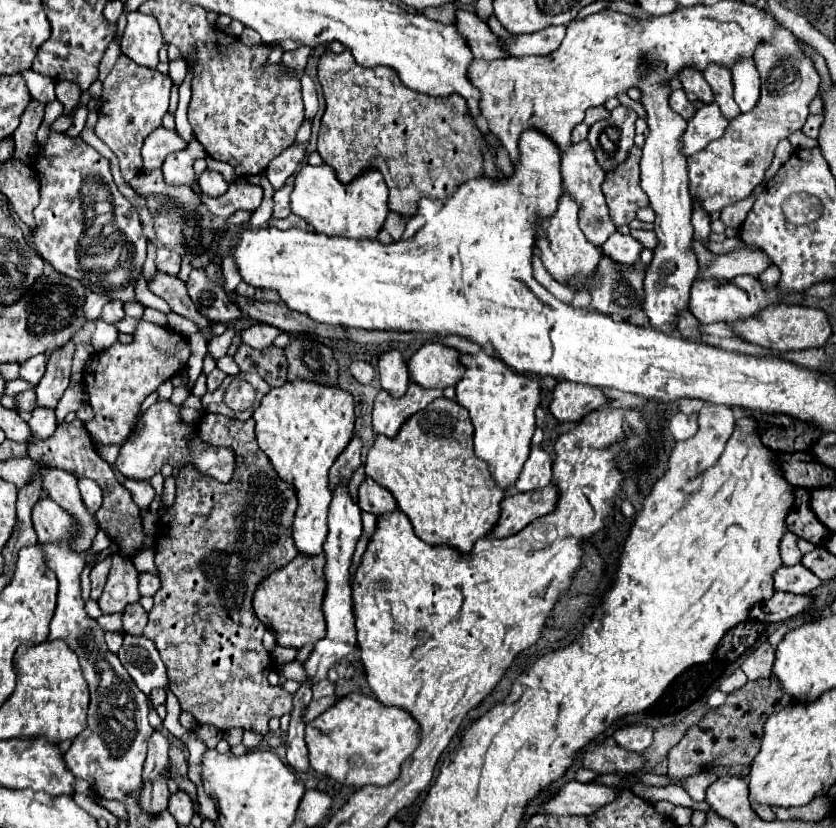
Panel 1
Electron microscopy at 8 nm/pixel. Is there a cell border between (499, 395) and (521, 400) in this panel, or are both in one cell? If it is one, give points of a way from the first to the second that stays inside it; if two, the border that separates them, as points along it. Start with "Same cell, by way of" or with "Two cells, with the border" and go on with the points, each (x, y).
Same cell, by way of (510, 401)

